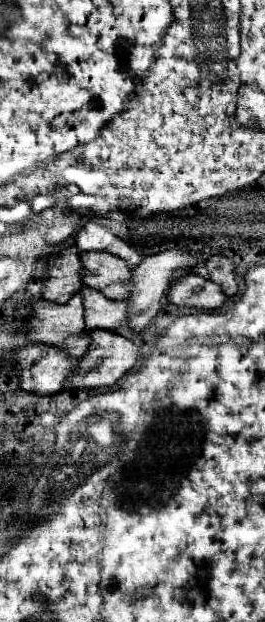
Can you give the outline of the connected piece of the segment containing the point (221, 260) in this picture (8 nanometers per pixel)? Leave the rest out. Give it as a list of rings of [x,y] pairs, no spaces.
[[[213,255],[213,257],[193,265],[191,273],[201,275],[203,279],[209,279],[209,281],[217,283],[227,297],[233,297],[237,293],[237,283],[235,283],[235,275],[233,275],[233,263],[227,257]]]

